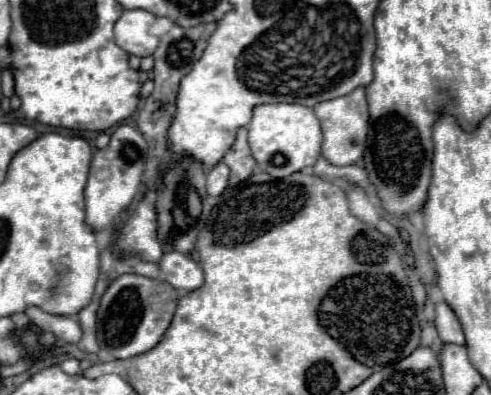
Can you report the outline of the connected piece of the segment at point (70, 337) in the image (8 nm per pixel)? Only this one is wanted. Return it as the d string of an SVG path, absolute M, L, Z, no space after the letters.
M29 307L25 311L25 315L41 325L45 331L51 331L57 339L61 339L63 343L77 343L81 339L81 327L77 321L73 319L65 319L61 315L51 315L47 311L41 311L39 307Z

